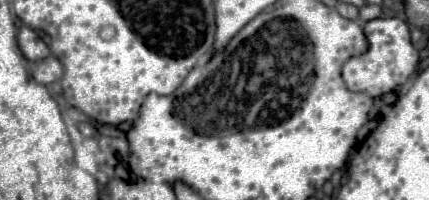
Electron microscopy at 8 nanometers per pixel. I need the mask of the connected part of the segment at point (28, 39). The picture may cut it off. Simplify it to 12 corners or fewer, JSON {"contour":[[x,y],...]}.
{"contour":[[21,27],[17,39],[29,61],[41,61],[49,47],[29,27]]}

